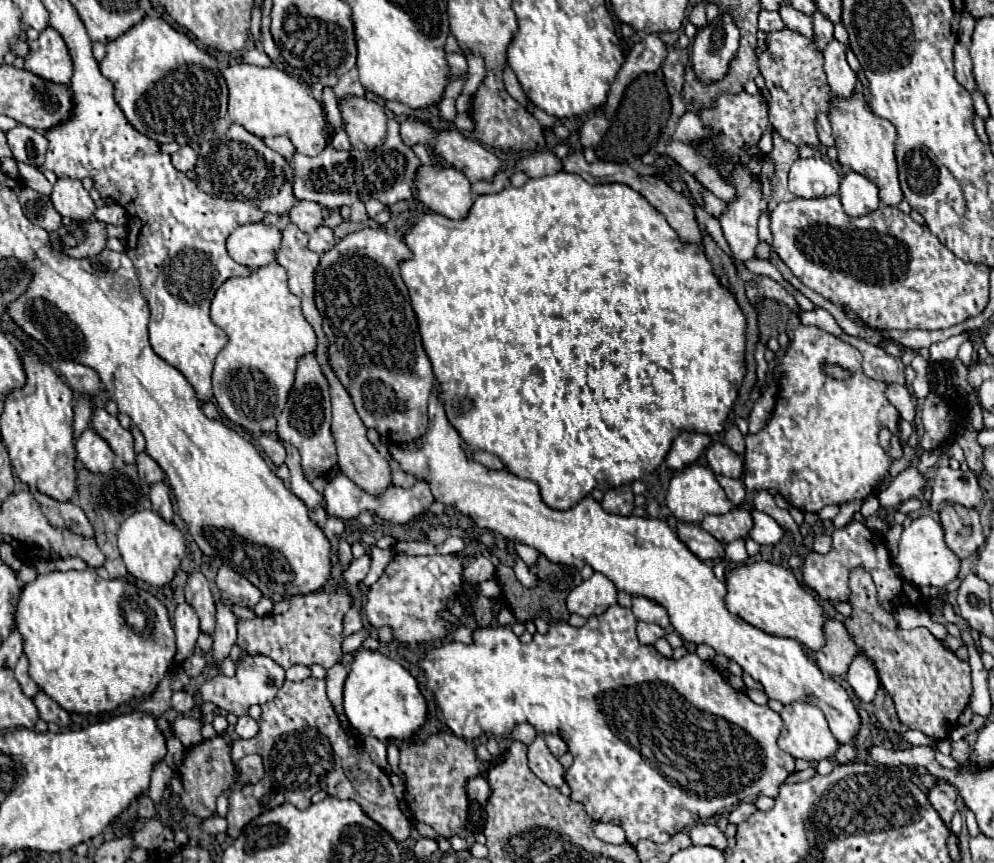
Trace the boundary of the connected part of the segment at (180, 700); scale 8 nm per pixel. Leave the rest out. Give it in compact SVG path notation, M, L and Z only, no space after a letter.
M179 690L179 692L173 692L173 696L171 696L171 706L173 706L173 710L177 710L179 714L189 714L189 712L195 708L195 700L193 700L193 696L189 696L187 692Z

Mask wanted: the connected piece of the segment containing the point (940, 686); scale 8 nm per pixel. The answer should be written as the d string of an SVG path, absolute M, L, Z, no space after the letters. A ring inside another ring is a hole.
M855 568L849 576L853 616L845 620L845 628L859 652L865 654L881 680L881 686L891 694L899 720L913 730L923 732L931 740L945 740L959 724L961 712L971 696L971 668L927 630L897 628L893 614L885 612L877 602L875 584L863 568Z

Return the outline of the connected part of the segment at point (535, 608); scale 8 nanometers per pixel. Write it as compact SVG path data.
M539 556L537 564L531 566L531 570L539 576L539 586L537 586L537 588L525 588L525 586L515 578L513 568L509 568L509 566L499 564L499 566L495 568L495 578L497 578L497 582L499 582L501 588L503 588L503 602L511 608L511 612L515 614L515 618L517 618L519 622L533 620L539 610L549 610L555 620L567 622L567 620L569 620L569 612L567 612L567 606L565 606L565 598L567 598L567 594L569 594L577 584L581 584L581 574L579 574L579 570L577 570L577 568L571 568L571 566L553 564L553 562L549 562L545 556Z

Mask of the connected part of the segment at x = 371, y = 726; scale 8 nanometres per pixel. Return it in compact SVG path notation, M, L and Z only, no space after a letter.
M365 648L355 652L355 660L345 682L343 706L357 734L373 736L383 742L411 740L427 718L427 700L419 690L419 682L399 662Z

